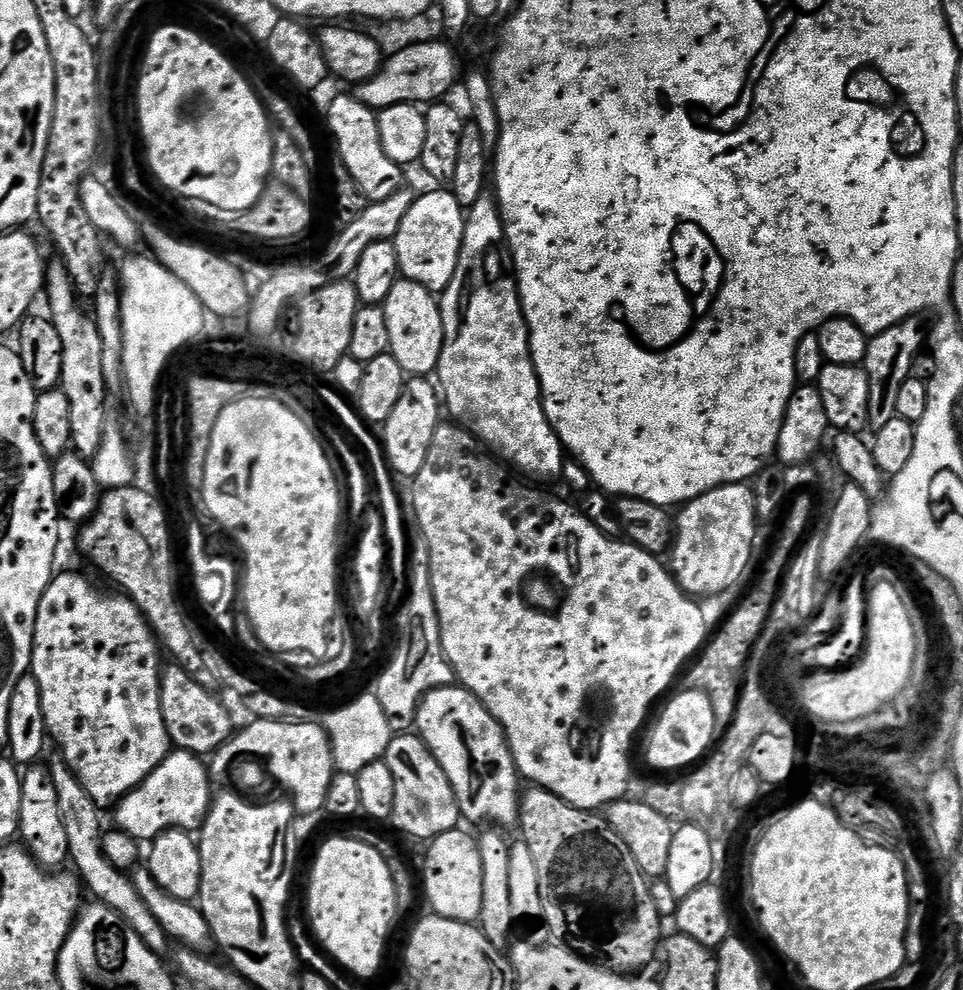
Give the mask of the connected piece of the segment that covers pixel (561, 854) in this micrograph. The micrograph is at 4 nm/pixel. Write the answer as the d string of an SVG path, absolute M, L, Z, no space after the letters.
M535 786L529 787L523 793L520 801L520 818L518 828L521 828L522 838L526 842L526 846L530 846L530 854L534 858L536 869L538 870L538 882L542 885L542 904L544 906L544 916L548 919L549 929L557 936L557 941L563 942L572 951L585 958L595 957L595 952L600 951L604 956L616 956L616 960L621 964L619 967L625 973L636 974L651 962L657 959L658 953L662 948L662 935L660 936L660 924L662 918L658 914L658 906L654 906L654 898L650 881L644 872L638 866L638 862L634 862L634 854L630 854L630 850L626 846L626 842L622 842L622 838L614 829L608 825L607 819L603 815L597 814L595 811L579 808L578 806L570 806L570 802L566 802L562 798L558 798L558 794L554 794L545 788Z

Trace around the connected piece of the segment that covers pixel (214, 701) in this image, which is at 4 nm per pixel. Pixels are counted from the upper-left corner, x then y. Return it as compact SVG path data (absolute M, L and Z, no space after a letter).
M172 662L163 669L162 679L160 682L160 701L162 702L162 718L166 722L166 730L168 731L168 739L177 749L185 752L194 752L201 758L208 758L211 752L216 752L219 748L223 749L228 741L234 735L234 727L232 728L232 716L228 713L228 708L215 695L213 689L204 688L198 682L194 682L194 678L190 678L190 674L186 674L186 670L182 670L180 665Z

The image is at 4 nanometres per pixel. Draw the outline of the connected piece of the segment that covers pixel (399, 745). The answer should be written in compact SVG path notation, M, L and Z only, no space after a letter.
M396 734L393 735L390 746L384 751L386 766L390 766L390 771L394 774L394 814L390 824L400 832L405 832L408 836L413 836L416 840L431 842L437 836L453 831L457 827L456 823L461 823L460 807L456 801L454 790L450 786L450 778L438 766L434 754L426 746L426 742L419 734Z

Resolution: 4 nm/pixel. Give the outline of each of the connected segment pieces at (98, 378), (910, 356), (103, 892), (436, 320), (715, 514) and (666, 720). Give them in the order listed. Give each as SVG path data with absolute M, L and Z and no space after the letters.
M59 262L49 263L46 268L46 296L48 292L48 308L50 319L62 337L62 378L59 387L70 402L70 430L72 431L72 448L80 456L91 458L98 454L98 446L102 442L106 425L104 419L108 416L108 399L110 393L106 386L106 378L102 378L102 334L98 334L98 326L91 315L88 316L76 305L78 293L72 284L72 279L64 265Z
M913 318L890 326L890 330L882 330L882 334L871 337L866 346L866 358L862 365L864 373L870 378L870 414L868 428L873 433L882 430L896 417L898 410L898 393L902 382L906 382L913 375L916 355L920 347L926 344L926 324L923 319Z
M56 758L53 764L47 765L47 769L50 776L54 778L59 813L62 816L63 829L66 830L66 842L69 844L68 860L75 875L79 877L87 891L88 888L92 891L93 901L102 903L118 913L132 927L134 934L138 934L138 938L146 942L146 946L152 952L164 954L170 945L170 939L164 932L163 926L159 924L158 919L154 918L150 907L146 906L146 902L138 894L131 875L127 872L119 872L110 862L110 858L106 858L102 827L100 828L102 809L94 802L94 798L90 798L90 794L86 794L82 782L78 782L74 770L70 770L70 766L63 758Z
M406 279L396 281L394 290L385 298L383 305L386 314L386 327L390 330L388 351L398 358L398 366L412 378L428 378L435 373L438 358L444 345L444 327L440 313L440 301L418 282Z
M747 483L715 488L679 509L680 516L678 512L674 520L670 571L689 596L716 596L743 578L756 544L756 511L756 494Z
M683 691L661 710L648 736L648 760L664 772L672 772L675 768L691 769L709 755L718 736L714 706L710 706L710 698L701 692Z

